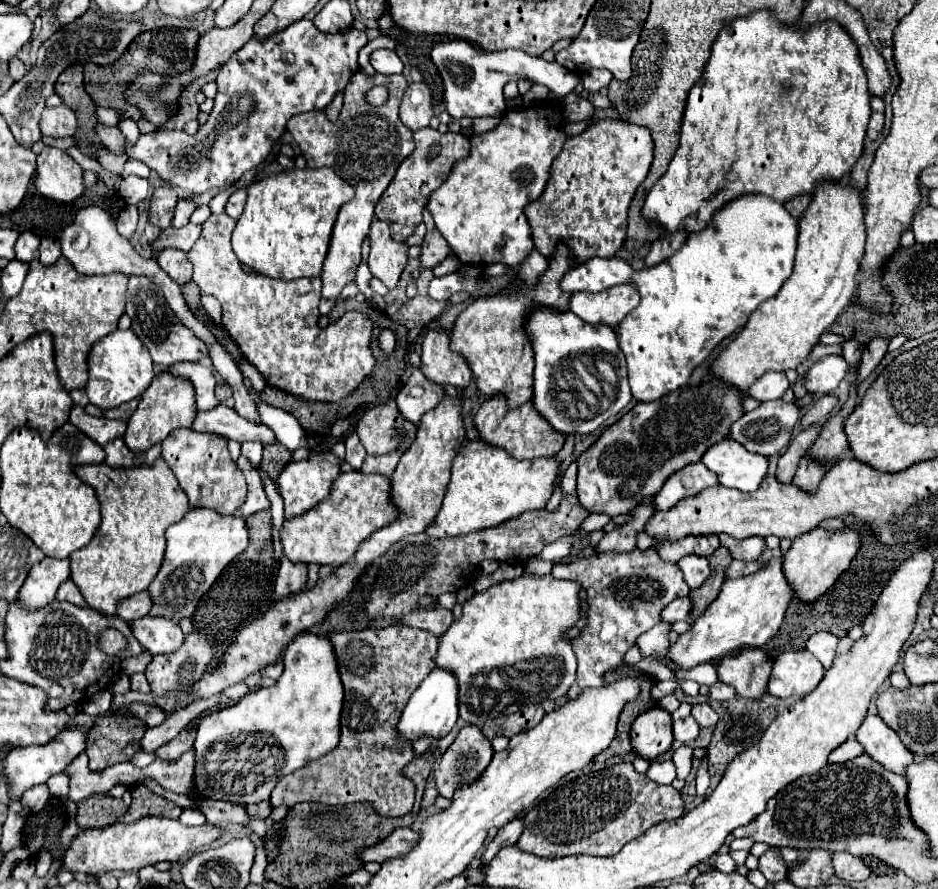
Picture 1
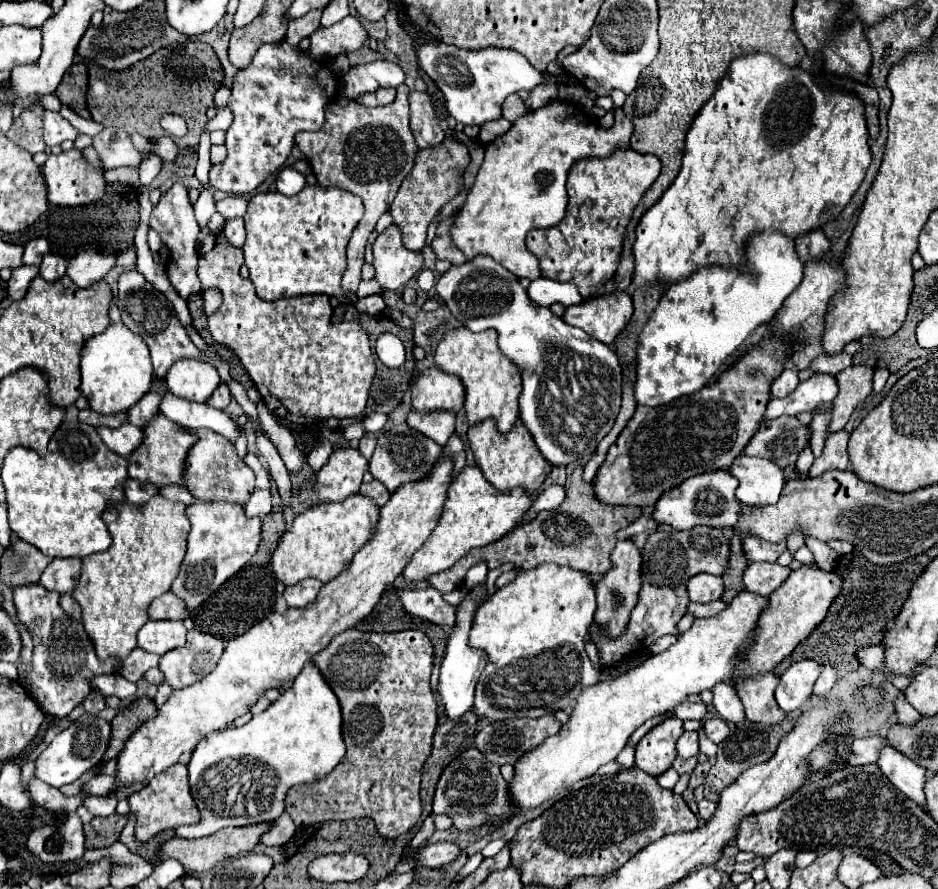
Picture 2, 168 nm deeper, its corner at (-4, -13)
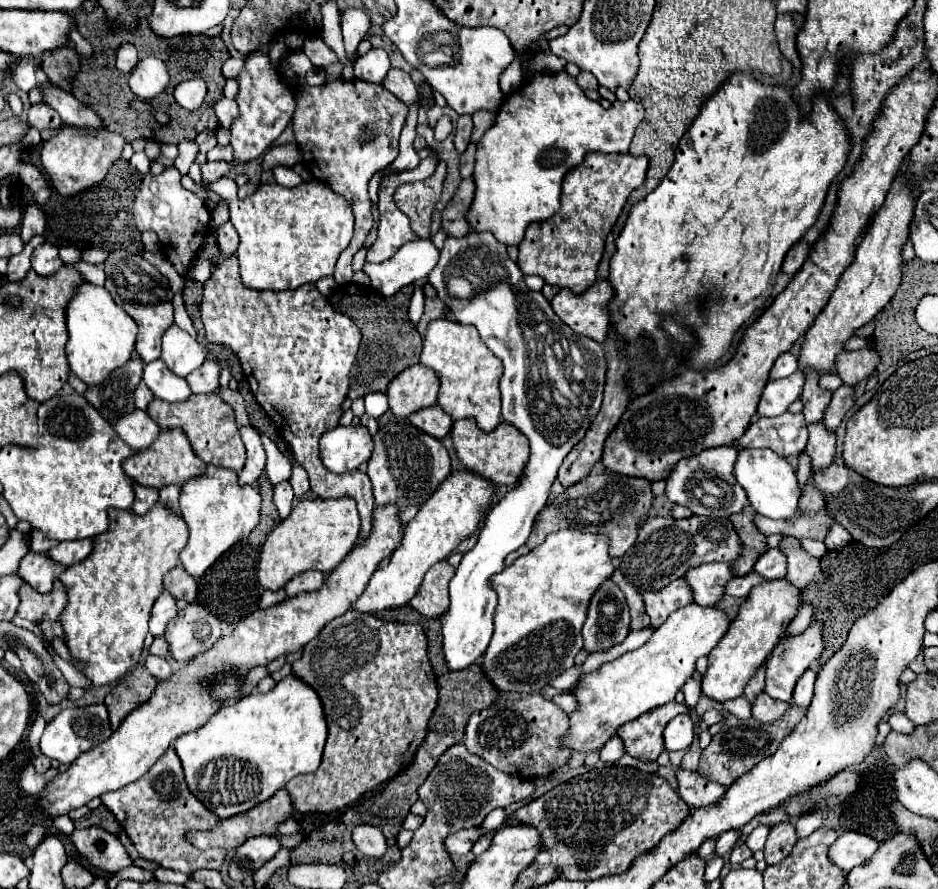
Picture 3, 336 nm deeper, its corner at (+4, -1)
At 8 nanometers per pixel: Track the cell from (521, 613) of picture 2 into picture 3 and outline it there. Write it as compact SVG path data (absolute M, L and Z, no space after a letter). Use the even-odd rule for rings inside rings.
M564 528L548 534L540 546L520 556L512 566L506 566L500 574L496 574L492 578L492 584L498 592L494 636L488 650L480 658L480 664L494 682L494 686L502 692L534 694L548 686L552 678L572 668L574 656L582 650L580 630L586 620L590 598L596 592L596 588L600 588L600 584L612 576L612 572L614 564L608 552L608 536Z

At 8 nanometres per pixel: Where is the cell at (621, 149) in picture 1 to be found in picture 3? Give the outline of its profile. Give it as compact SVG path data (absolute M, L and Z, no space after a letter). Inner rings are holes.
M590 154L584 164L566 174L562 184L562 212L552 218L554 226L532 224L526 228L526 236L518 246L520 270L526 276L542 276L548 284L568 288L574 294L590 288L596 282L596 268L604 252L604 238L616 224L630 192L644 182L646 168L646 156Z

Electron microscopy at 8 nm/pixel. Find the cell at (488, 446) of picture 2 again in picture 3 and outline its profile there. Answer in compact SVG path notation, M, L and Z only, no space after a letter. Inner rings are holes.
M472 418L458 420L452 426L452 442L458 454L458 460L470 470L498 486L514 486L524 464L528 462L528 440L524 434L508 422L500 422L492 432L482 432Z

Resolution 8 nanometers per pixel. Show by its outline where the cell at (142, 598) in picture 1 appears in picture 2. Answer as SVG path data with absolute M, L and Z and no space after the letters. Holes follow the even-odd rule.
M172 592L158 596L148 608L150 620L182 620L186 616L188 614L186 614L184 602L180 598L176 598Z

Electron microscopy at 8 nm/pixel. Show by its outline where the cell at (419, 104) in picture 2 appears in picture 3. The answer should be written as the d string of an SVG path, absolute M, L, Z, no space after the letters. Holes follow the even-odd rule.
M390 68L382 86L386 90L390 90L394 96L398 96L404 104L412 104L418 100L418 92L416 92L416 86L414 86L410 74L400 68Z

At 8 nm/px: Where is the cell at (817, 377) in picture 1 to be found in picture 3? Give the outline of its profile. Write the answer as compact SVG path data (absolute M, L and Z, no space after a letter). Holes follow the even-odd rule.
M796 370L792 376L770 380L764 388L764 394L758 404L758 416L778 416L788 410L788 406L798 400L802 386L804 386L804 374Z

